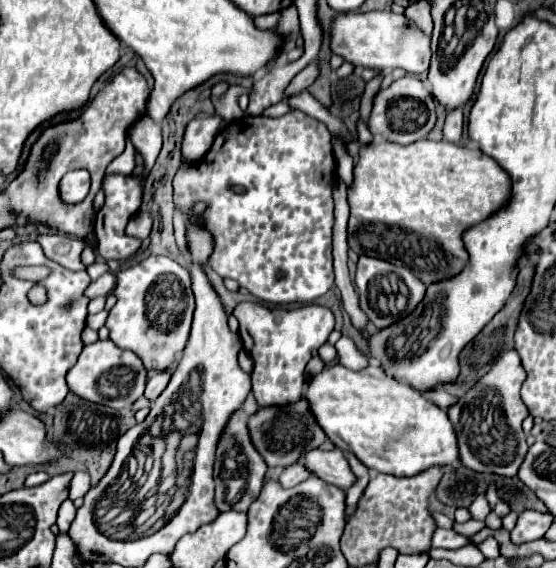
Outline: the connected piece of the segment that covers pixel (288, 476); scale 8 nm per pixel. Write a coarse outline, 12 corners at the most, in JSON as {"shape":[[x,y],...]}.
{"shape":[[301,463],[283,467],[281,487],[289,489],[305,481],[309,473]]}

